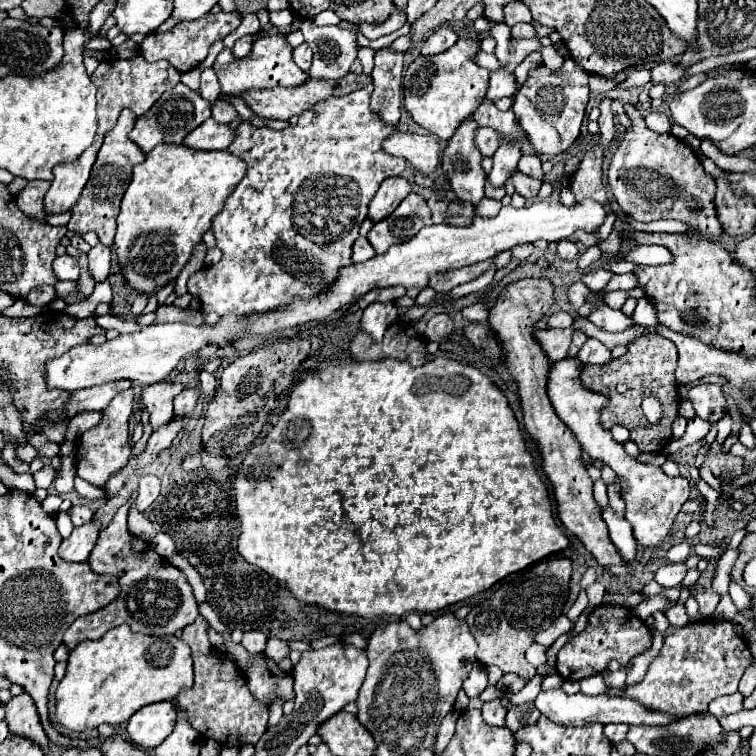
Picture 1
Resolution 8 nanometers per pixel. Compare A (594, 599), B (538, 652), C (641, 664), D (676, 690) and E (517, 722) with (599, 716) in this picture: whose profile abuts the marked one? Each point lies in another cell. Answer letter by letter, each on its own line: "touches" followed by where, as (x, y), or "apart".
A: apart
B: apart
C: touches (613, 694)
D: touches (647, 706)
E: touches (536, 708)

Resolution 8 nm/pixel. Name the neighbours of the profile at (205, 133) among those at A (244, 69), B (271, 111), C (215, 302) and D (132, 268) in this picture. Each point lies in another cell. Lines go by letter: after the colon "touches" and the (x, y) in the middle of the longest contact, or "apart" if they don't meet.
A: apart
B: apart
C: touches (233, 140)
D: touches (202, 149)

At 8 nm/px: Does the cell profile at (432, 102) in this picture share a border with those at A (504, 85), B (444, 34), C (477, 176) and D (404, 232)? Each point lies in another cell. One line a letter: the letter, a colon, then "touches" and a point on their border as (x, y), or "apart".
A: touches (487, 85)
B: touches (439, 53)
C: touches (458, 125)
D: apart

